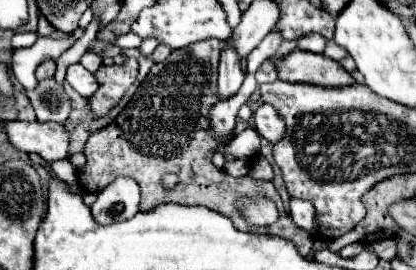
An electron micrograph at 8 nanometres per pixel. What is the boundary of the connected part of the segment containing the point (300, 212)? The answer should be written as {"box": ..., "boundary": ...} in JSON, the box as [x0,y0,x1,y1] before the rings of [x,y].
{"box":[289,197,317,233],"boundary":[[[291,197],[289,207],[291,207],[289,215],[291,215],[293,223],[295,223],[297,227],[305,229],[307,233],[313,233],[313,231],[315,231],[315,227],[317,227],[317,223],[315,223],[315,209],[313,209],[313,205],[311,205],[309,201],[301,201],[301,199]]]}

